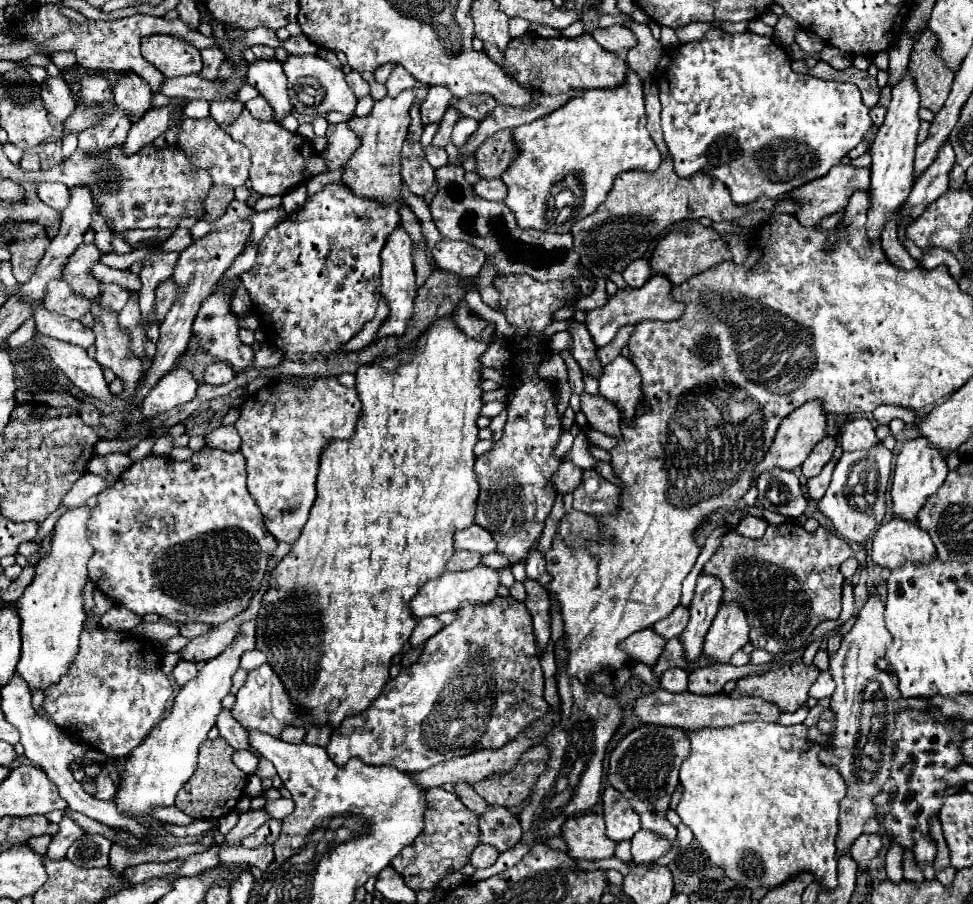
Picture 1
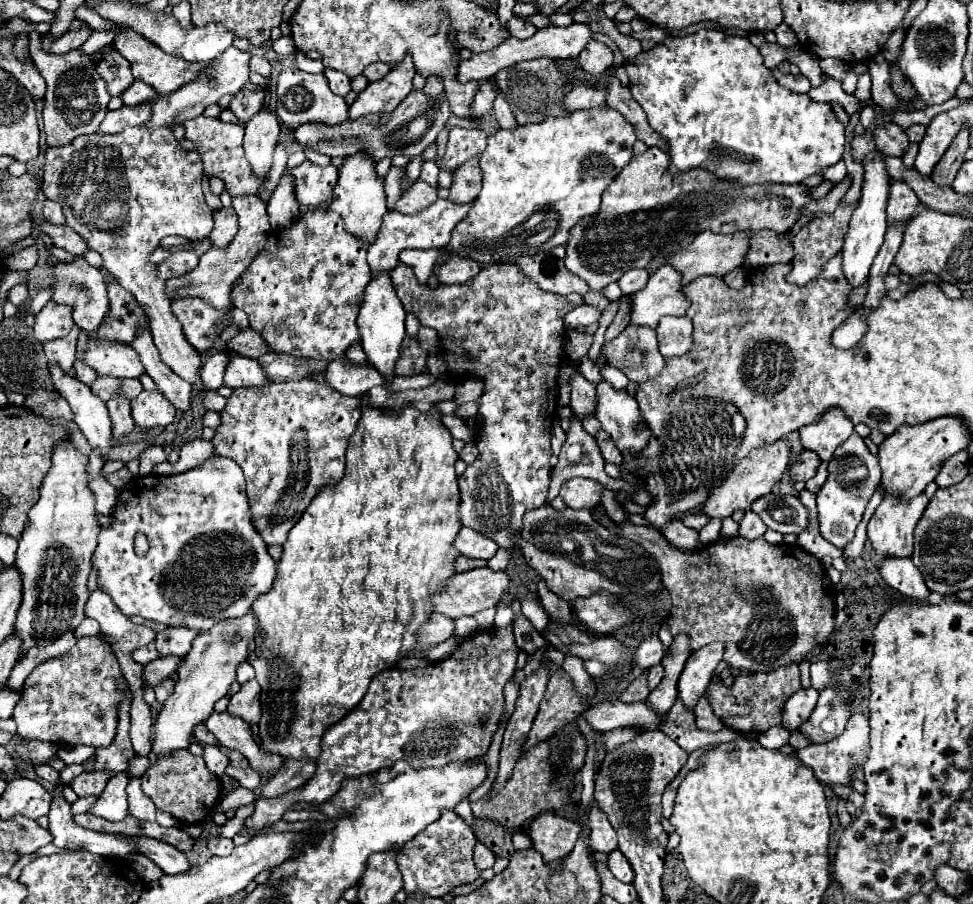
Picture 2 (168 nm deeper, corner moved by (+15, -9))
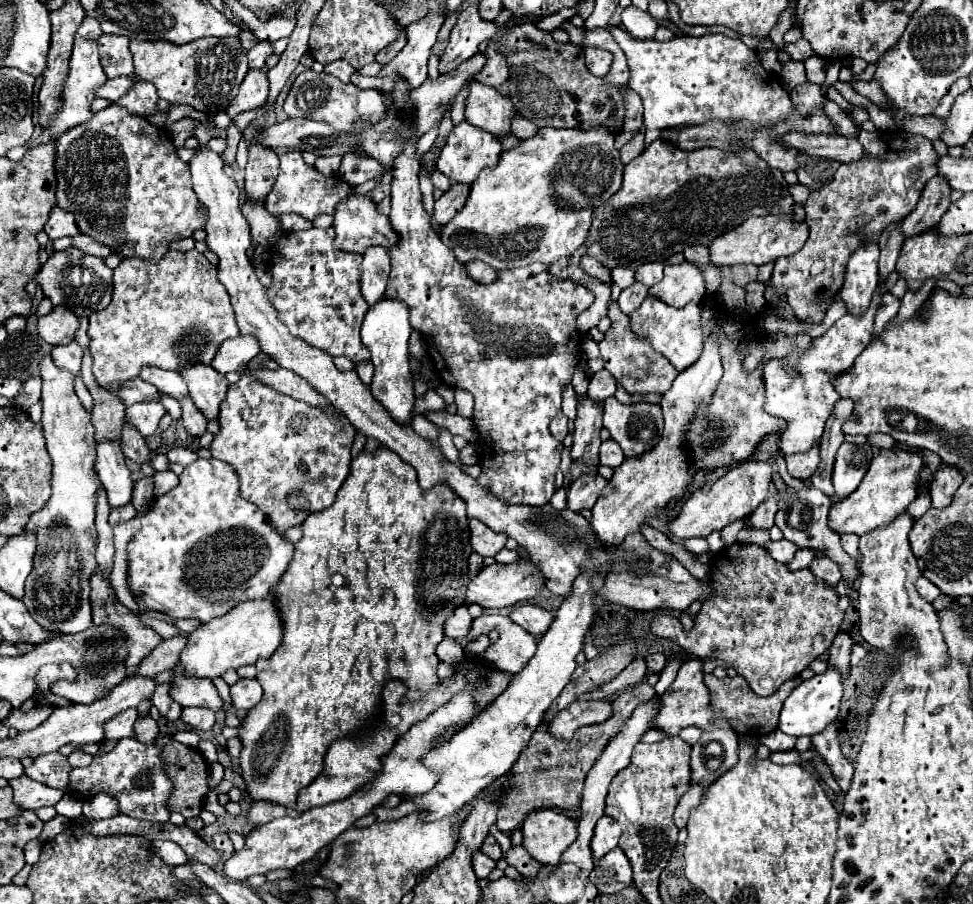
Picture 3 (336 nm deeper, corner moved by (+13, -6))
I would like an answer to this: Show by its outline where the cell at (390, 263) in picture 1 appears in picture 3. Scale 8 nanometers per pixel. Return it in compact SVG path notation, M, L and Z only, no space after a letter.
M379 300L379 304L371 306L365 314L363 326L361 326L361 338L363 344L369 348L371 352L371 362L375 366L375 376L373 382L369 386L371 394L375 396L375 400L379 400L387 412L395 418L395 422L399 424L407 424L411 420L411 410L413 410L413 402L415 402L415 394L413 394L413 378L409 372L409 346L407 340L411 336L413 328L409 324L409 316L407 316L407 306L401 304L401 300Z

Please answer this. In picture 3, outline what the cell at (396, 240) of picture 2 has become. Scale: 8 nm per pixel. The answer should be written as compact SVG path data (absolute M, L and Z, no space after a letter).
M371 246L363 254L363 274L361 274L361 294L369 304L375 304L383 298L387 278L391 272L389 248Z

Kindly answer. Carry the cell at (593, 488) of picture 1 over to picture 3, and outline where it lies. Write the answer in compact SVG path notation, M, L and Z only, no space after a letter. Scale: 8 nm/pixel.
M733 544L721 548L717 552L717 562L713 562L709 570L709 584L713 592L703 600L703 608L695 616L691 630L685 630L675 616L655 614L651 620L651 632L673 640L685 652L697 658L719 658L727 662L759 696L771 696L785 680L797 676L815 658L827 652L843 622L843 612L837 606L839 596L829 584L823 584L823 580L819 580L809 568L789 570L787 564L773 560L765 548L755 544Z

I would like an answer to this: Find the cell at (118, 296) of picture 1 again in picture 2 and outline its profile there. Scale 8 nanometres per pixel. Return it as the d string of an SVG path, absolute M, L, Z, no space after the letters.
M77 257L73 263L59 263L53 267L55 281L51 283L51 301L55 303L65 303L73 307L73 321L79 329L85 329L87 333L95 331L101 325L101 319L107 313L107 291L105 291L105 281L99 269L91 267L83 257Z

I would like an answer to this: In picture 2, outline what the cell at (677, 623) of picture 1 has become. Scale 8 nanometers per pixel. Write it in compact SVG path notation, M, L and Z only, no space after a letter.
M657 635L647 637L635 651L635 665L639 669L649 669L655 663L661 663L663 659L663 645Z

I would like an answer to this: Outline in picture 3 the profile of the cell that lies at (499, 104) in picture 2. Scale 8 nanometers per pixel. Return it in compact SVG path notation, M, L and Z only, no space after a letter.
M515 114L511 118L511 134L517 136L519 140L525 140L525 138L531 138L533 134L537 132L537 126L529 120L525 120L521 114Z

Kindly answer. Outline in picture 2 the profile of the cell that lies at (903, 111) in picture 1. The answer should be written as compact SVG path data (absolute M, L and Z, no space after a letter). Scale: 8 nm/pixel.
M873 161L865 165L865 179L863 179L863 189L861 189L861 199L859 205L851 217L849 231L845 235L845 245L841 251L843 257L843 275L849 279L851 287L859 287L869 279L869 269L873 265L873 259L877 251L881 249L885 231L887 231L887 219L885 219L885 203L889 199L889 185L891 179L885 175L885 163Z

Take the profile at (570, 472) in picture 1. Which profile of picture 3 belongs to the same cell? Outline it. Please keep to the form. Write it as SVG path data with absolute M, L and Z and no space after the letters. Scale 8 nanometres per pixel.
M583 474L577 478L569 488L567 488L567 498L569 498L569 508L579 512L583 508L593 508L595 500L599 498L599 492L607 486L607 480L599 474Z

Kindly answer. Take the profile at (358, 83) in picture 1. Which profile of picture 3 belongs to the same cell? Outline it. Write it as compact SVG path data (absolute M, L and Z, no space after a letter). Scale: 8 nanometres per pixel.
M335 60L335 62L331 62L331 64L325 66L325 72L331 74L331 76L335 76L335 78L339 78L339 80L343 80L347 84L347 82L351 82L351 76L353 76L355 70L347 62Z

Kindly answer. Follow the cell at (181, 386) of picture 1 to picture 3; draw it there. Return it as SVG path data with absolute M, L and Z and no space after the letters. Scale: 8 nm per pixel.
M155 400L137 402L125 410L127 420L141 432L143 438L151 436L157 430L157 424L165 414L167 414L167 410L163 408L163 404L155 402Z

